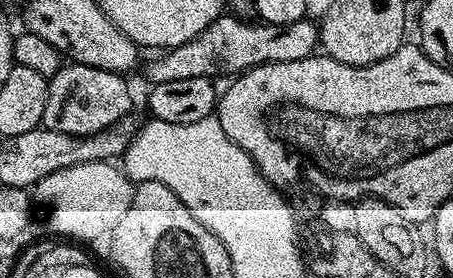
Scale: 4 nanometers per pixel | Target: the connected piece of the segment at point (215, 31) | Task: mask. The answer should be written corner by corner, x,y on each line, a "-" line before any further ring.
229,16
217,18
208,24
208,28
204,28
204,32
200,32
200,36
167,49
159,53
162,54
159,58
152,59
146,66
147,83
192,80
192,76
218,80
221,74
237,76
254,66
263,66
265,62
304,60
319,49
319,27
310,23
310,20
293,22
287,26
254,22
240,22

